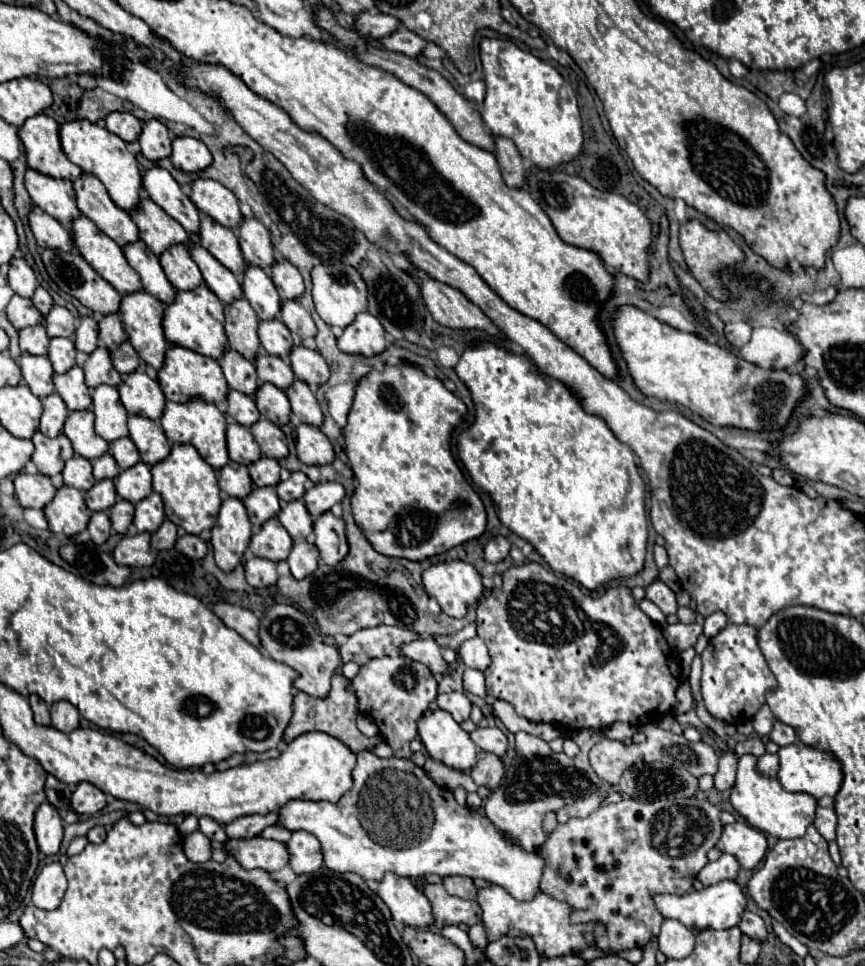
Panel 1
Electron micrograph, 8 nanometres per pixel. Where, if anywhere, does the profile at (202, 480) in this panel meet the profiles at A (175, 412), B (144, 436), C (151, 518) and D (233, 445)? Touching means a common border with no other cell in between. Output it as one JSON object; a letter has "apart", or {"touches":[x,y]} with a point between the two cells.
{"A":{"touches":[198,453]},"B":{"touches":[164,458]},"C":{"touches":[162,502]},"D":"apart"}

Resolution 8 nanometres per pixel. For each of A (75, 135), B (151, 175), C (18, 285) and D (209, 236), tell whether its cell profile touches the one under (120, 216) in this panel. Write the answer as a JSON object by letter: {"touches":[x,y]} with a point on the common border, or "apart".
{"A":{"touches":[106,189]},"B":"apart","C":"apart","D":"apart"}

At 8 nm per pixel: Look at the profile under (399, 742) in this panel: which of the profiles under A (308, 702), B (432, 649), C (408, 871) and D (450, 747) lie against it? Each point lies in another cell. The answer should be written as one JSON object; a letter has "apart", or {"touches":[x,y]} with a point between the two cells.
{"A":{"touches":[352,695]},"B":{"touches":[420,663]},"C":{"touches":[401,758]},"D":{"touches":[416,722]}}

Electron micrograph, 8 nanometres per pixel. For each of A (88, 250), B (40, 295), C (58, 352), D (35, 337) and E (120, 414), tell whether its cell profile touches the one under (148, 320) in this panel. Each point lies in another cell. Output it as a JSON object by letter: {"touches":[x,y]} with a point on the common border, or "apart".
{"A":{"touches":[131,291]},"B":"apart","C":"apart","D":"apart","E":"apart"}

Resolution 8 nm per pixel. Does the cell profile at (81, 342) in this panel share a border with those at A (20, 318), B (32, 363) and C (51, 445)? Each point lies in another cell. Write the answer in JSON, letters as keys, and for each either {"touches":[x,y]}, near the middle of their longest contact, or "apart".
{"A":"apart","B":"apart","C":"apart"}

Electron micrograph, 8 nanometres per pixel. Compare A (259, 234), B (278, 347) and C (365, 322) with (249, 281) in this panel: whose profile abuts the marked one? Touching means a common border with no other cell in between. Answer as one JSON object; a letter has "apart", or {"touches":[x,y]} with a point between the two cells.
{"A":{"touches":[257,264]},"B":{"touches":[269,318]},"C":"apart"}

